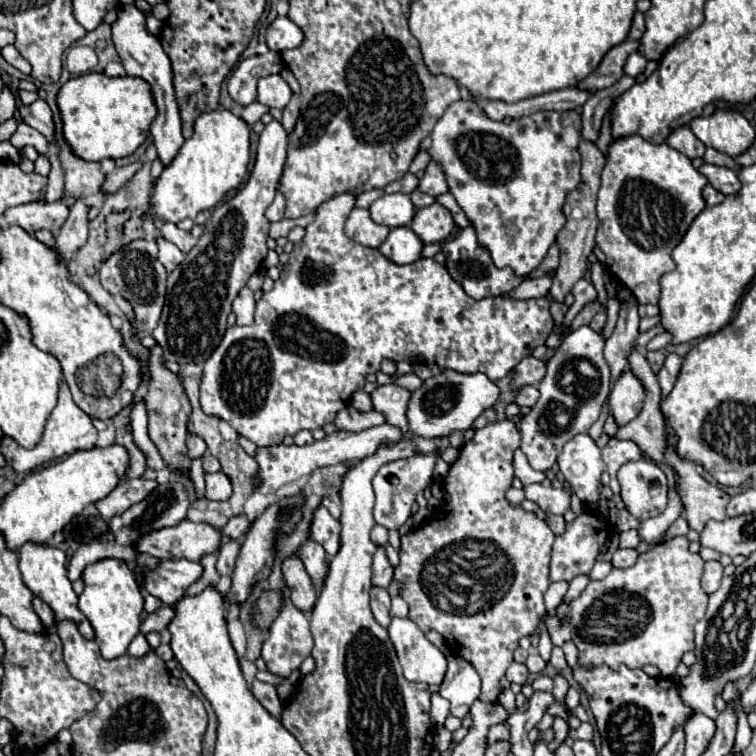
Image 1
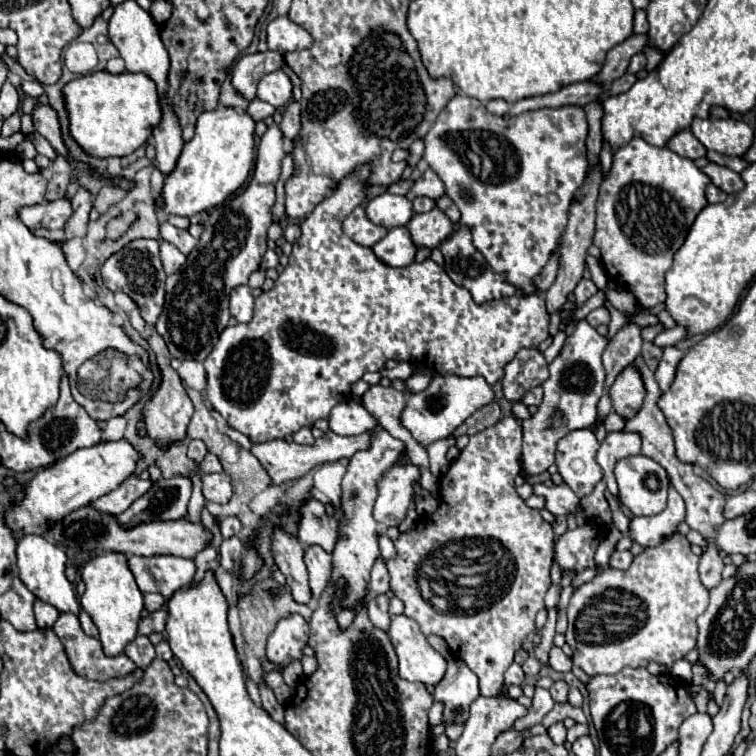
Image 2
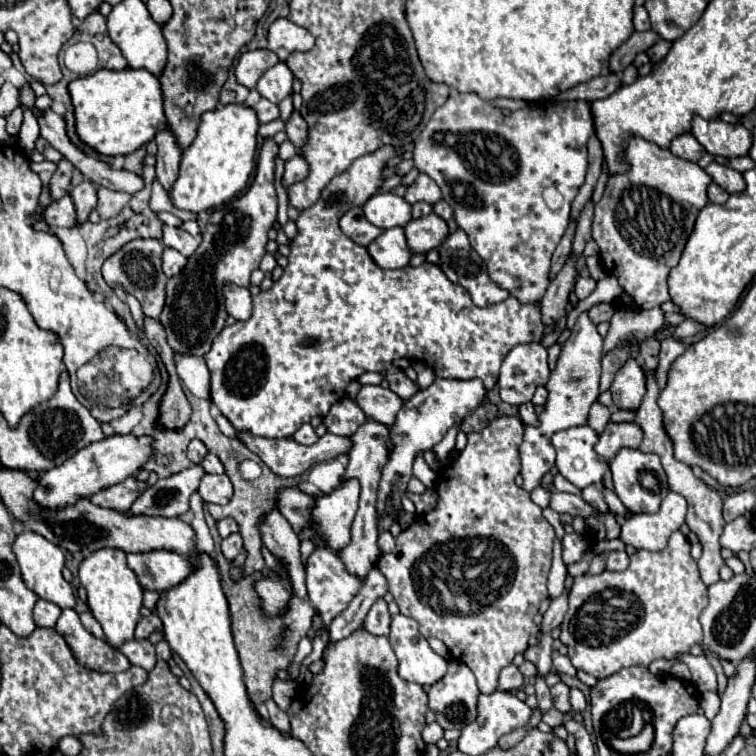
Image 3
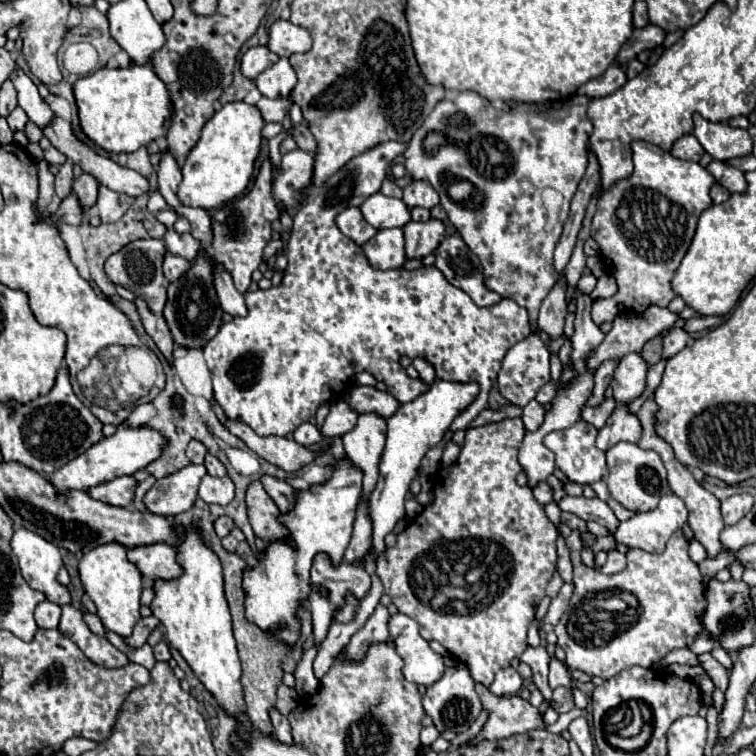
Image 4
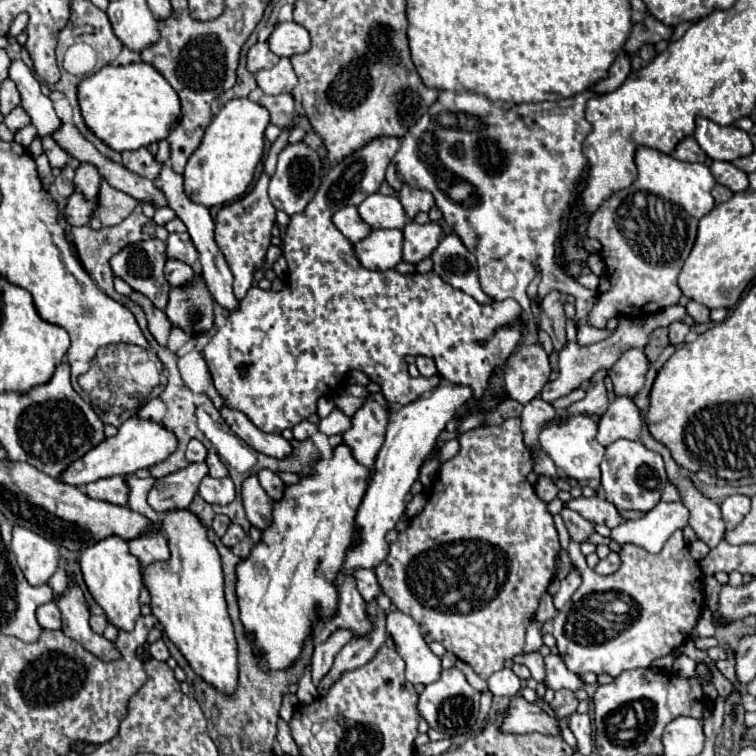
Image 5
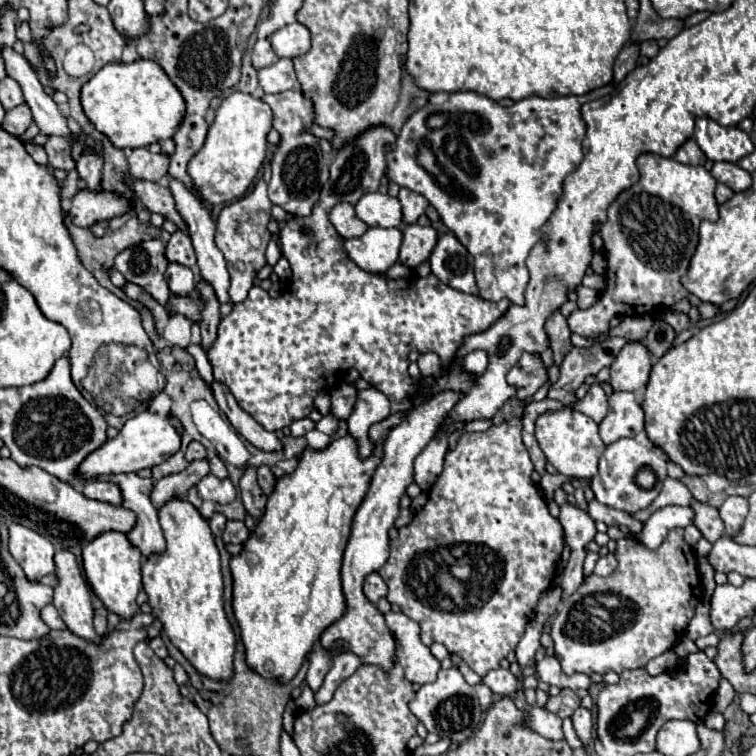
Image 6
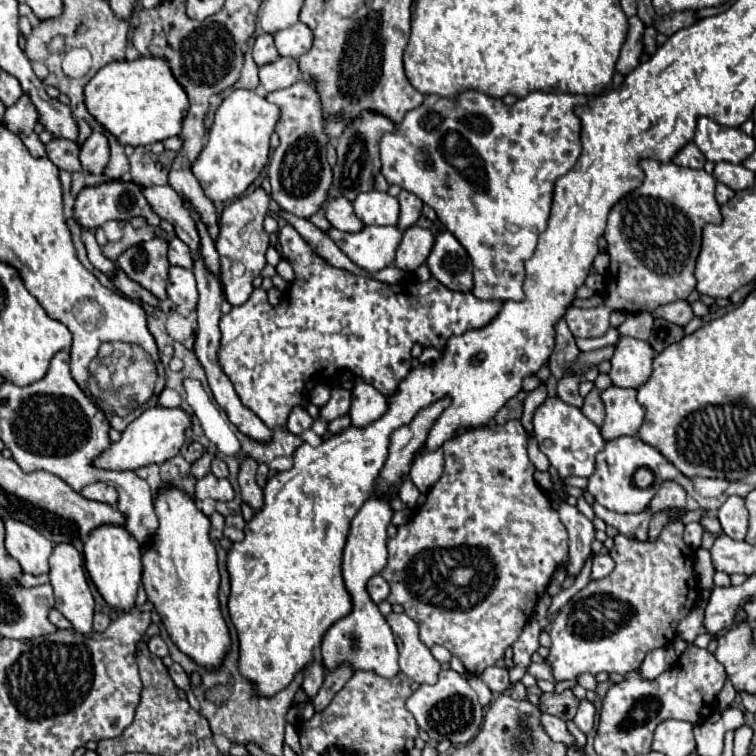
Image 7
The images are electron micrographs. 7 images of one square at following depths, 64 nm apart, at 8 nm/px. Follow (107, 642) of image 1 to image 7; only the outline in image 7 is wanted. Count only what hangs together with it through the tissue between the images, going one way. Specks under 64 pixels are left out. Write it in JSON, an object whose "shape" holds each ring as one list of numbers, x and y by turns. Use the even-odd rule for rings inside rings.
{"shape":[[100,526,90,534,88,542,84,544,84,564,94,586,98,588,108,606,122,612,130,612,134,608,136,590,140,586,140,576,142,576,140,556,142,556,142,546,126,532,126,528]]}

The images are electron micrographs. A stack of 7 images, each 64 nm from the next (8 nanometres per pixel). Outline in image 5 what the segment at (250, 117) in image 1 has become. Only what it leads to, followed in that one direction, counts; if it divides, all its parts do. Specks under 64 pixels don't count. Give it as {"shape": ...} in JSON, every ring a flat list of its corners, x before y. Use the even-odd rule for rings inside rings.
{"shape":[[280,94,280,96,262,96,260,104,270,112,270,122,288,128,292,124,292,118,296,114,296,102,290,94]]}

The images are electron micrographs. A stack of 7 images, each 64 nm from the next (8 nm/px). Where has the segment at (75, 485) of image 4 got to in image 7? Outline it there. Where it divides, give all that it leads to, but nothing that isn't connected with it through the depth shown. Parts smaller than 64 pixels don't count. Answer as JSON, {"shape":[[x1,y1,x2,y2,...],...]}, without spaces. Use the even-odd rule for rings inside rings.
{"shape":[[148,408,134,422,126,426,118,442,112,442,100,456,94,458,92,466,102,470,136,470,140,466,162,464,176,456,184,444,184,432,192,426,190,414,180,408]]}

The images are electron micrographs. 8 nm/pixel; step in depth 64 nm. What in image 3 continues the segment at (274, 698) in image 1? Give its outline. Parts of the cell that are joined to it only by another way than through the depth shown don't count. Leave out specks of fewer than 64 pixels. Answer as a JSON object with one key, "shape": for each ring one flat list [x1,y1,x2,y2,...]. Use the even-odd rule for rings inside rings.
{"shape":[[272,698,266,700,266,708,268,708,268,714,270,714,272,726,276,726,276,728,278,728,280,732,284,732,284,734,290,734,290,722,288,722,286,712,280,710]]}

